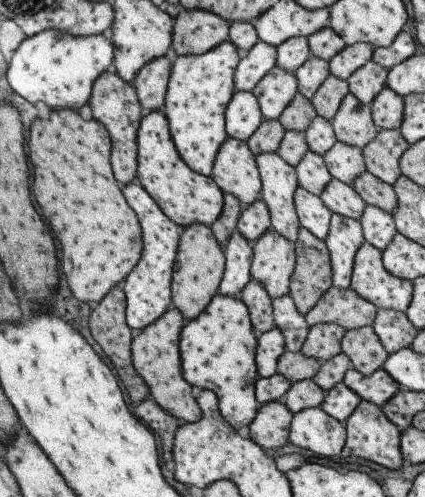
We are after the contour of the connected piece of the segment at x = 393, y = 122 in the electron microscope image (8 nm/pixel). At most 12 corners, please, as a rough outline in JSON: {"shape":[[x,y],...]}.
{"shape":[[384,87],[371,102],[379,129],[399,129],[405,100]]}

